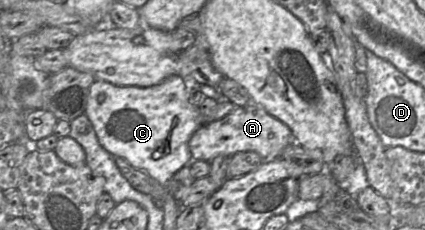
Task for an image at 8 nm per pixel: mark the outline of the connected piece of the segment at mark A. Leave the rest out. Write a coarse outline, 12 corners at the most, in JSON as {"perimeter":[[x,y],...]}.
{"perimeter":[[236,106],[199,127],[192,161],[257,152],[279,159],[290,129],[262,107]]}

